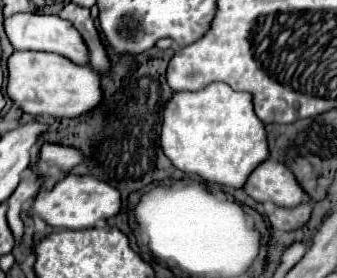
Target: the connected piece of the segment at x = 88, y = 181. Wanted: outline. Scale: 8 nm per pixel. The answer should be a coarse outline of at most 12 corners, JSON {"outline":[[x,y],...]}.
{"outline":[[66,176],[40,190],[30,214],[86,230],[122,210],[116,188]]}

